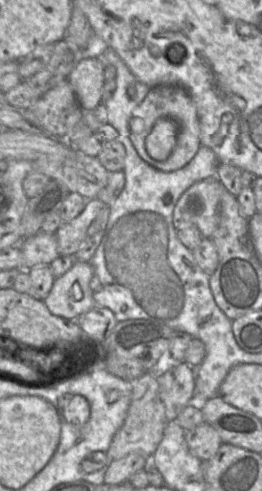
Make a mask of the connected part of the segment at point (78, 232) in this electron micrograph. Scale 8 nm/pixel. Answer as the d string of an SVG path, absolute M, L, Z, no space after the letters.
M97 198L86 200L83 212L71 222L62 224L55 233L60 256L72 256L79 250L88 228L106 205Z

